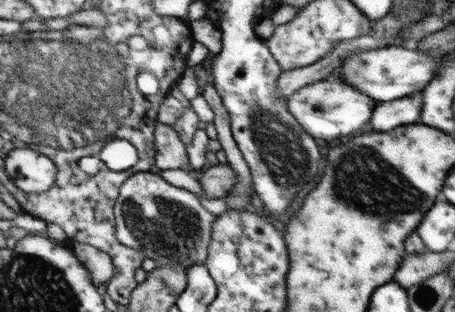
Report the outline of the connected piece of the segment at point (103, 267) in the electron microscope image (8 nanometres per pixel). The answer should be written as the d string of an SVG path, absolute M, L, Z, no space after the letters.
M78 242L74 244L73 249L77 253L77 257L89 267L89 271L93 275L93 281L97 285L109 283L115 277L118 269L110 253L93 245Z

